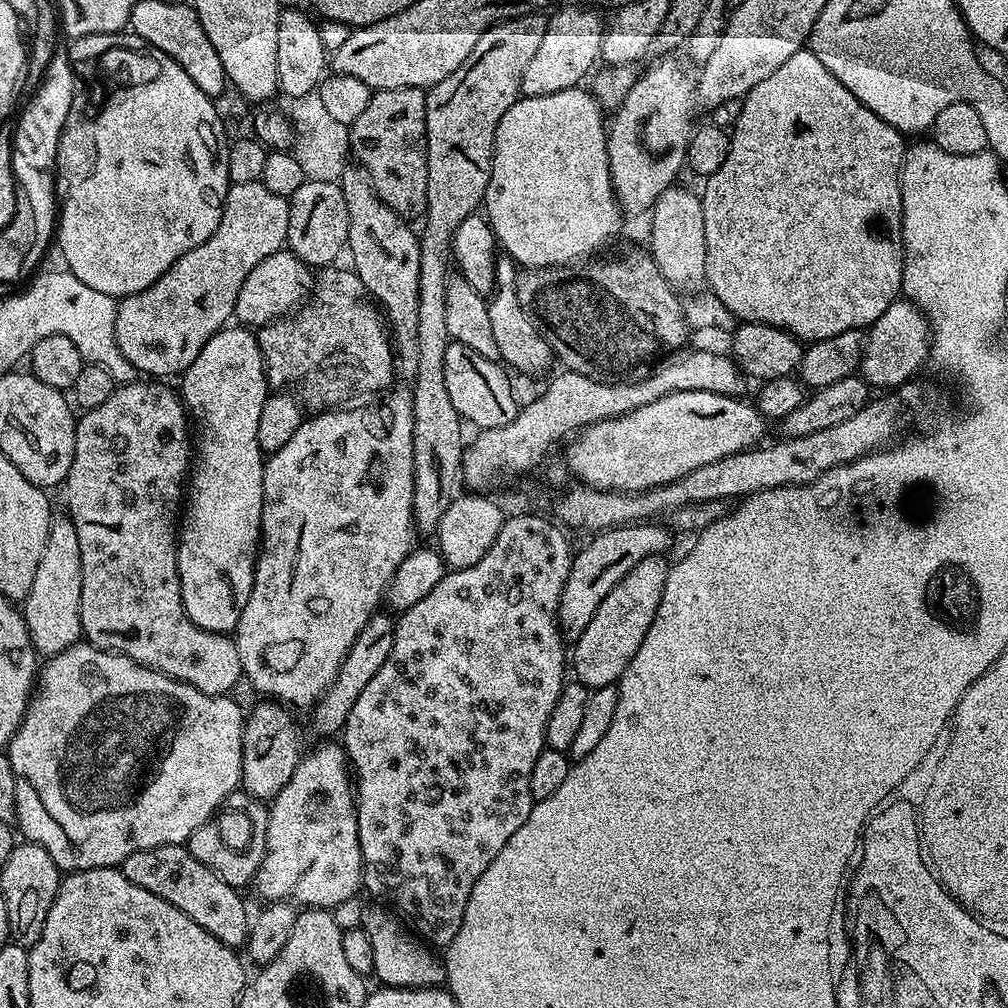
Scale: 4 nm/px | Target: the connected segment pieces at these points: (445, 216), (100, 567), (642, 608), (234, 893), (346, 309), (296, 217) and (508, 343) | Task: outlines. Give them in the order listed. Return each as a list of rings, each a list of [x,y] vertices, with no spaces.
[[[533,14],[530,16],[519,16],[517,20],[501,20],[499,24],[496,24],[490,30],[486,30],[486,34],[482,34],[482,38],[478,38],[478,46],[474,46],[474,50],[470,50],[470,58],[466,58],[466,62],[462,62],[462,66],[458,66],[458,70],[454,70],[454,74],[442,78],[442,82],[433,84],[431,88],[427,89],[424,97],[424,101],[426,102],[426,142],[428,143],[428,206],[426,209],[426,219],[423,221],[423,223],[425,222],[424,234],[422,232],[422,235],[419,237],[421,250],[420,305],[418,306],[418,341],[420,355],[416,379],[411,385],[410,395],[412,398],[412,413],[414,414],[414,434],[412,435],[412,445],[414,446],[414,454],[412,455],[414,458],[414,502],[412,503],[412,518],[415,527],[419,531],[421,528],[422,531],[428,532],[428,534],[435,533],[442,522],[442,514],[446,514],[446,510],[452,505],[454,493],[457,491],[457,489],[455,490],[456,482],[458,484],[458,477],[461,475],[461,464],[466,447],[466,438],[464,440],[465,425],[462,423],[462,418],[458,414],[458,410],[454,410],[454,402],[450,402],[450,394],[446,394],[446,382],[444,381],[444,354],[450,343],[450,337],[446,330],[446,286],[450,282],[450,276],[448,276],[448,260],[450,264],[452,235],[456,232],[461,222],[467,216],[473,215],[484,203],[484,195],[486,194],[488,183],[492,177],[492,149],[496,146],[498,122],[502,122],[502,114],[506,114],[506,110],[510,110],[510,106],[514,106],[514,102],[521,99],[520,83],[522,82],[522,70],[526,70],[530,58],[534,58],[534,53],[538,51],[538,46],[542,42],[542,34],[546,27],[545,17],[542,17],[543,15]]]
[[[133,382],[116,387],[102,402],[102,406],[87,409],[77,419],[76,441],[74,442],[74,462],[70,466],[70,474],[66,481],[68,488],[68,507],[66,513],[74,524],[78,534],[78,544],[81,547],[81,604],[80,620],[83,639],[95,646],[103,648],[105,652],[119,652],[121,656],[128,656],[134,662],[144,664],[148,668],[158,670],[162,674],[182,680],[186,684],[194,685],[202,694],[222,696],[233,691],[236,683],[242,679],[244,667],[238,654],[238,646],[231,635],[222,632],[202,630],[188,617],[182,602],[180,589],[180,575],[176,561],[176,546],[178,543],[178,517],[182,512],[182,497],[186,492],[186,481],[190,476],[190,457],[194,452],[194,444],[190,439],[190,416],[184,406],[184,401],[175,391],[167,388],[164,382],[148,382],[140,384]]]
[[[663,555],[647,556],[602,598],[602,606],[594,610],[594,618],[590,618],[590,626],[575,637],[570,648],[570,668],[576,671],[575,679],[591,690],[610,686],[619,681],[620,675],[630,666],[634,654],[638,654],[638,646],[642,646],[642,638],[646,638],[646,630],[650,630],[650,622],[654,622],[658,602],[662,602],[662,590],[666,590],[666,578],[670,567]]]
[[[163,844],[150,850],[138,850],[124,859],[122,871],[134,886],[158,894],[170,906],[178,906],[202,930],[214,934],[228,948],[239,949],[247,941],[250,927],[250,912],[244,909],[244,900],[237,889],[230,887],[218,874],[206,870],[184,844]]]
[[[325,267],[315,277],[311,303],[256,332],[269,385],[280,390],[288,386],[284,384],[293,384],[301,405],[312,414],[347,405],[355,396],[391,389],[394,381],[392,341],[385,317],[376,313],[375,303],[364,301],[366,291],[354,271],[336,267]]]
[[[305,179],[302,186],[288,200],[290,222],[288,223],[287,251],[293,252],[303,264],[328,266],[336,255],[345,251],[348,243],[348,214],[346,199],[339,183]]]
[[[507,254],[501,255],[496,262],[496,290],[488,300],[490,327],[494,334],[494,342],[498,342],[500,360],[509,369],[517,368],[528,376],[536,376],[554,364],[554,353],[552,347],[544,339],[536,321],[529,316],[522,302],[518,302],[515,285],[517,275],[518,268],[512,257]]]

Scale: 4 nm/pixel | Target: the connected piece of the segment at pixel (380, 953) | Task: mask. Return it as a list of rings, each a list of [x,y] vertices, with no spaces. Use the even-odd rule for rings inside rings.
[[[376,902],[369,903],[362,914],[360,927],[366,938],[370,938],[370,946],[374,950],[374,976],[380,979],[381,985],[390,988],[434,988],[445,983],[441,957],[435,956],[432,953],[435,951],[415,931],[410,930],[395,911]]]

